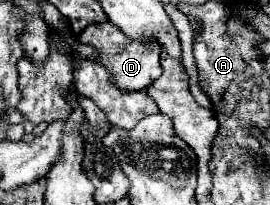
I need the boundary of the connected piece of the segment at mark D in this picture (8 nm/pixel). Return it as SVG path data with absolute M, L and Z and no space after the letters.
M111 22L105 24L91 24L81 32L81 42L93 46L99 52L99 64L105 66L109 72L111 84L117 86L119 90L127 92L137 92L145 90L153 80L159 78L161 74L161 64L159 64L159 46L145 46L141 42L129 40L119 28L115 28Z

